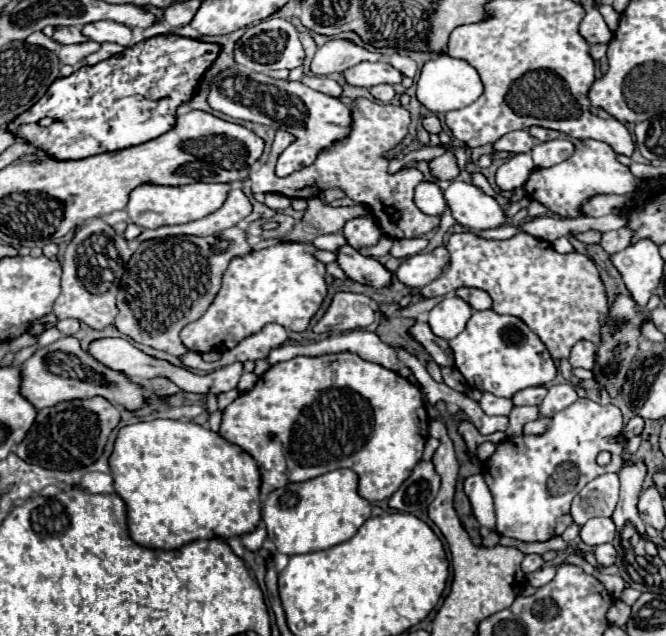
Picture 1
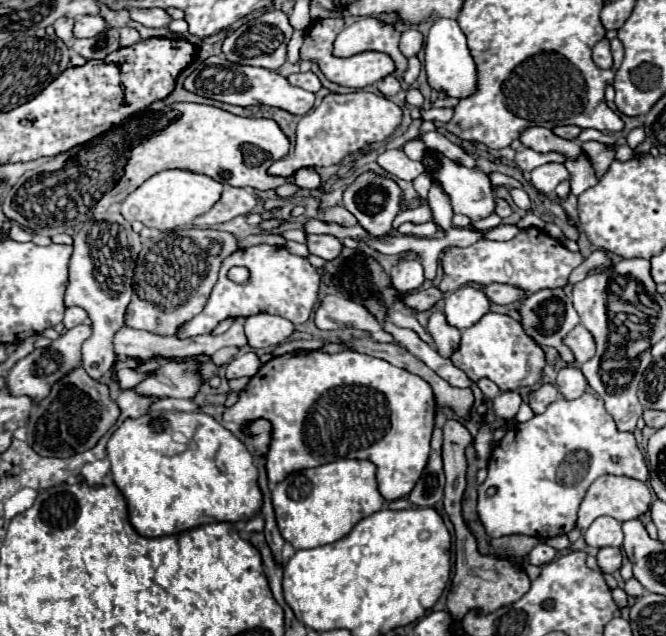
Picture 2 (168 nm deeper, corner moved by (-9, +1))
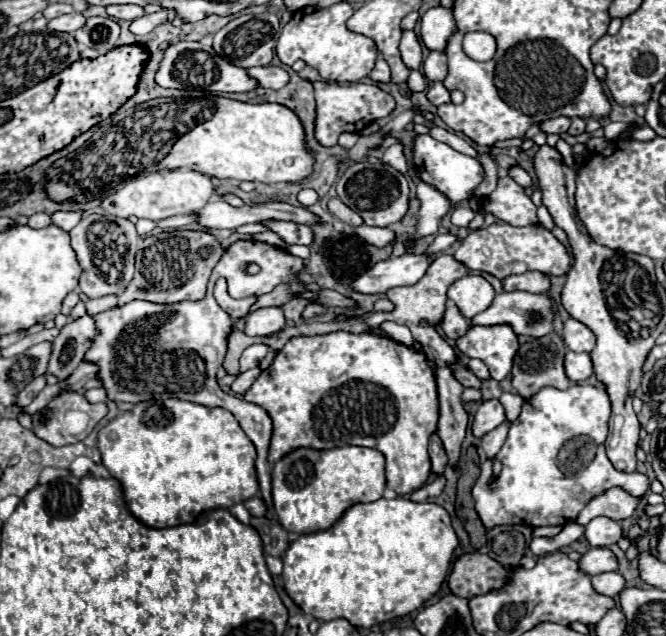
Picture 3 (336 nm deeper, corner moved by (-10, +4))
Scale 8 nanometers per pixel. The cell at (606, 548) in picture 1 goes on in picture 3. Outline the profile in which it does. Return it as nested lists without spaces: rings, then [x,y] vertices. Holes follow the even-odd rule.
[[[591,548],[581,556],[579,564],[581,564],[581,570],[587,572],[589,576],[617,570],[617,558],[609,548]]]

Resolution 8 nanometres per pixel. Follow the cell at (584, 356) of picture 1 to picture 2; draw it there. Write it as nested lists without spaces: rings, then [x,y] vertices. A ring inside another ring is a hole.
[[[582,325],[574,327],[562,341],[566,347],[570,347],[570,351],[574,353],[574,359],[578,365],[586,363],[588,359],[594,357],[594,351],[596,351],[596,343],[594,343],[594,337],[590,335],[590,331]]]

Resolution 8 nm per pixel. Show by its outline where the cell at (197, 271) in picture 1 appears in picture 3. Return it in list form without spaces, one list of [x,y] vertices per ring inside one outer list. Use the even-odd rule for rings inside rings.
[[[171,230],[147,236],[135,258],[135,276],[127,290],[119,294],[119,304],[129,304],[131,300],[147,300],[155,304],[203,300],[211,270],[223,252],[221,242],[205,230]]]

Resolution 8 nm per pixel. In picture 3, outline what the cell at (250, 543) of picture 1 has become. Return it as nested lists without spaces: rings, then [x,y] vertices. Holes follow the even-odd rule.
[[[249,498],[247,502],[245,502],[245,508],[251,512],[251,516],[257,516],[257,518],[261,518],[261,516],[265,516],[265,504],[263,504],[263,500],[261,498]]]

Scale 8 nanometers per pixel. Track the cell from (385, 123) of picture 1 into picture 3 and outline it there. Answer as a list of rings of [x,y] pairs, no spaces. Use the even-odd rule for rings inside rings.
[[[313,82],[317,116],[315,116],[315,138],[321,146],[331,148],[343,132],[361,132],[365,126],[379,118],[387,118],[395,110],[395,100],[391,94],[383,92],[377,84],[351,84],[337,86],[335,82]]]

